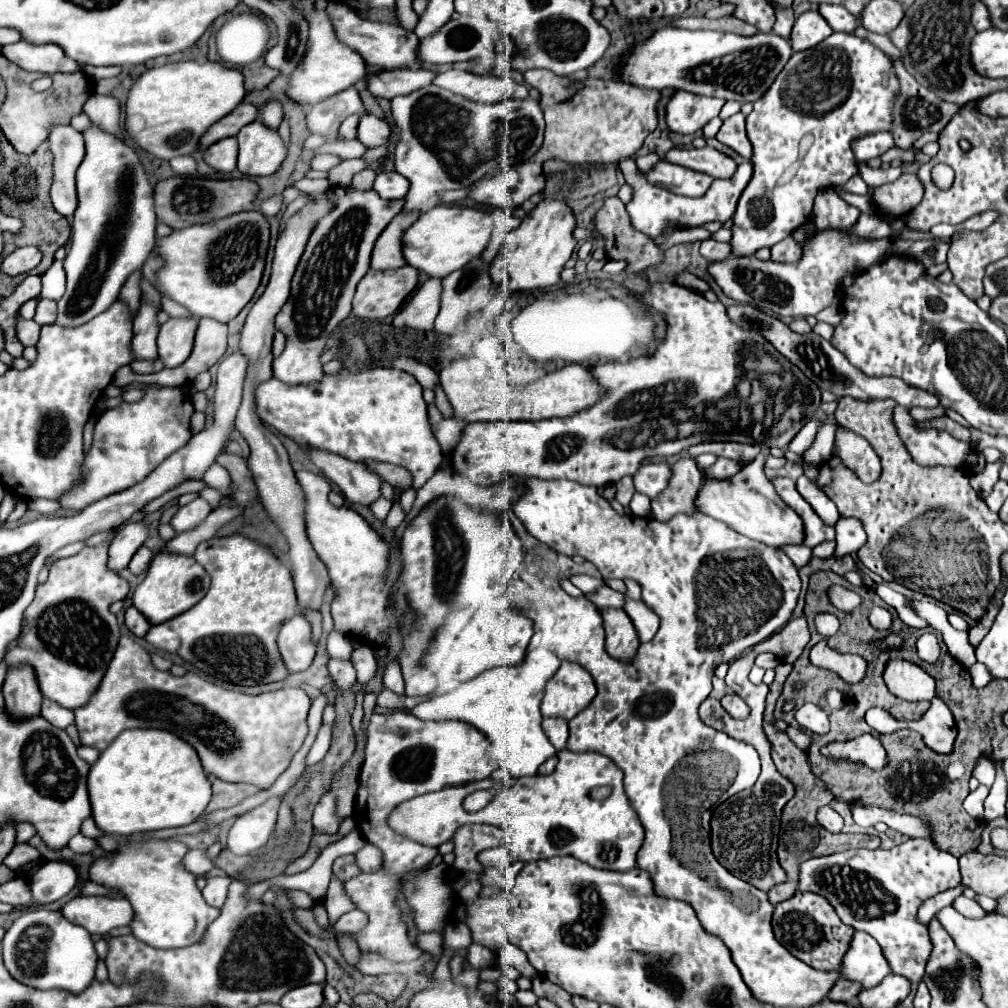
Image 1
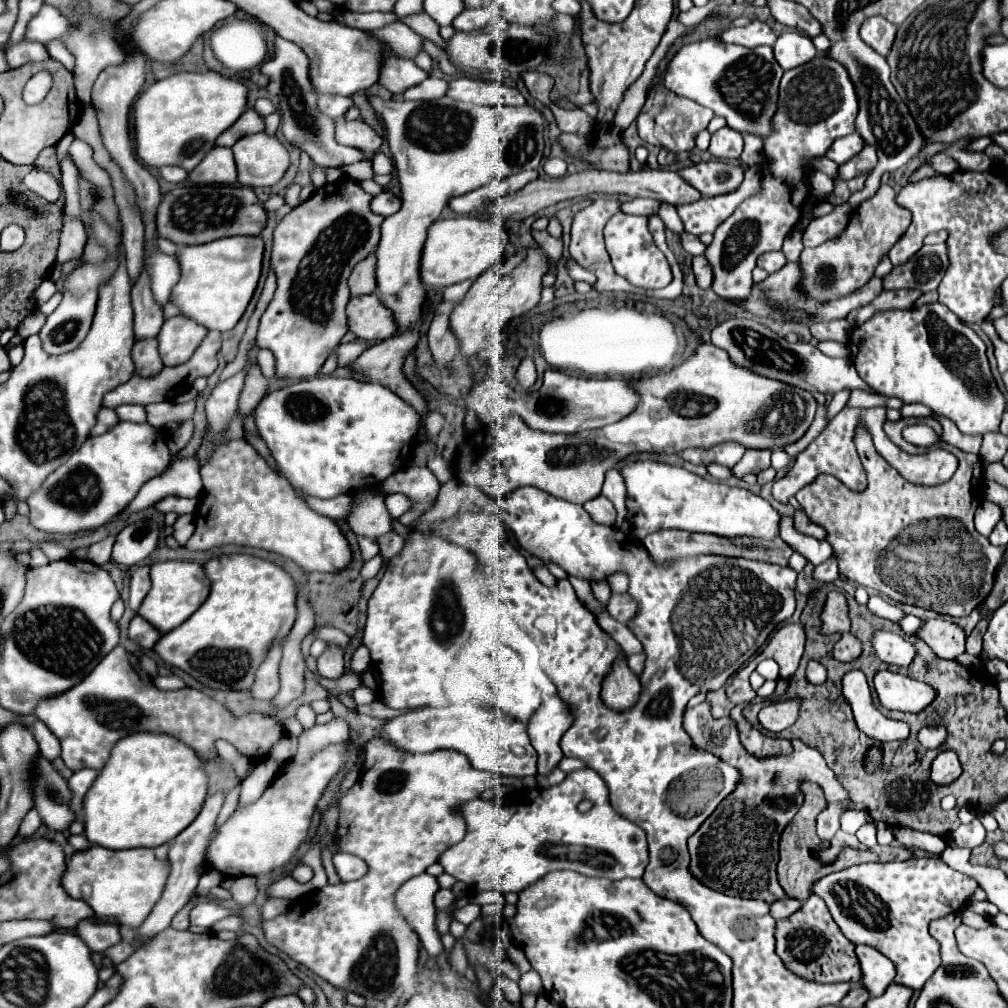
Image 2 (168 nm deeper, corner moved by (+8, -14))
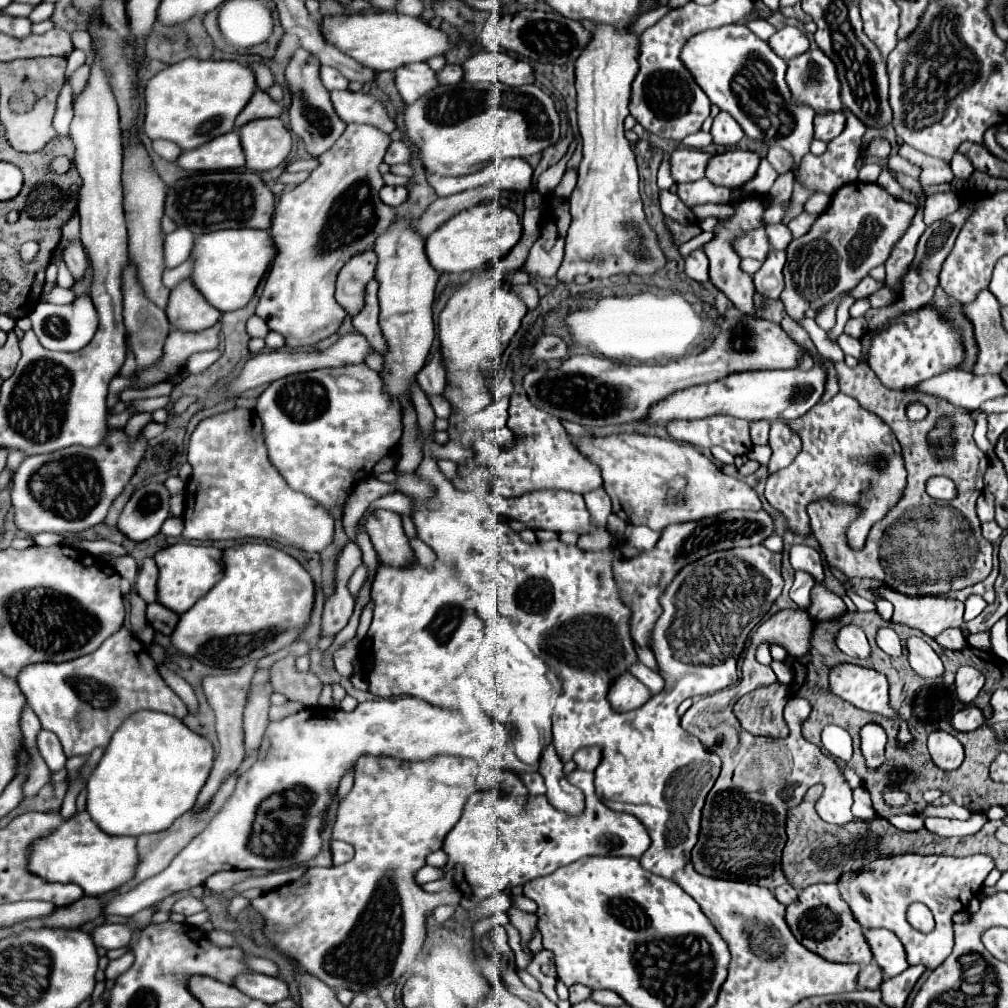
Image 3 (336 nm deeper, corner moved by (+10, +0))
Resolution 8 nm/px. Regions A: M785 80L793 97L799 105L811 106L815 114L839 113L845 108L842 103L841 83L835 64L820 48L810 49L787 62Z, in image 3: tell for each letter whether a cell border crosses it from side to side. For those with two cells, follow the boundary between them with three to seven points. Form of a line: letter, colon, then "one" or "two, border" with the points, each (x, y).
A: one

